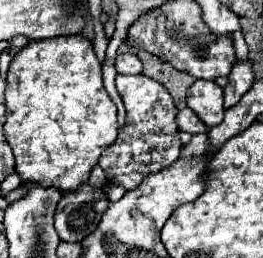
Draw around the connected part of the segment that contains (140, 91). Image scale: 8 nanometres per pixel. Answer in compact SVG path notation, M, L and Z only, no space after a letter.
M118 74L116 88L124 100L126 128L116 138L116 142L104 150L98 164L104 170L106 180L110 184L120 184L124 186L124 190L134 190L146 176L170 168L180 158L182 142L178 138L176 124L178 108L174 106L170 92L164 90L160 82L150 80L144 74L140 76Z

